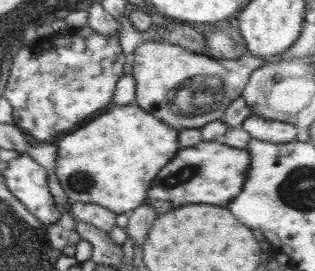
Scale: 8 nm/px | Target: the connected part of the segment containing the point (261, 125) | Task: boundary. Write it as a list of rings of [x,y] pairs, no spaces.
[[[251,114],[249,118],[245,118],[245,122],[240,127],[252,138],[275,145],[294,142],[298,134],[298,128],[295,125],[261,118],[259,114]]]

